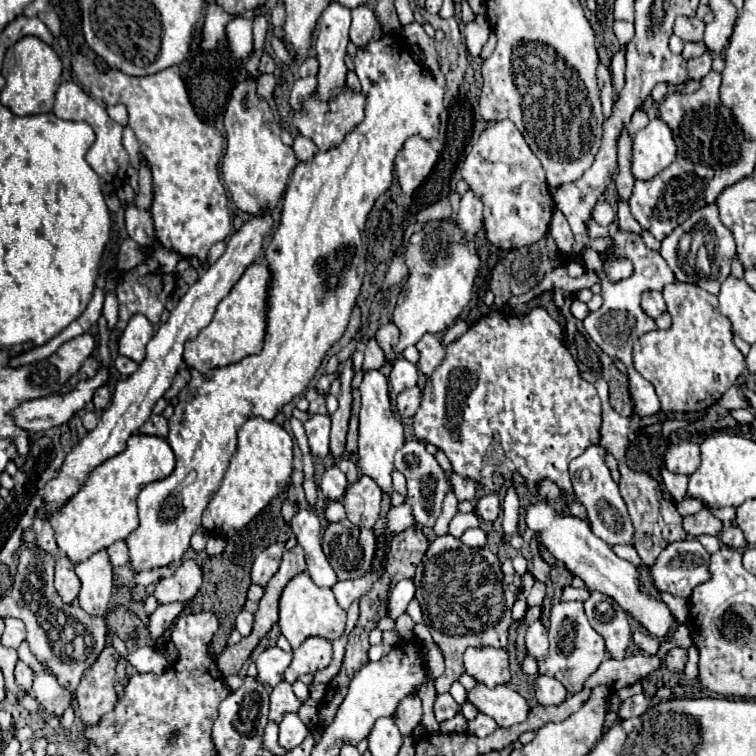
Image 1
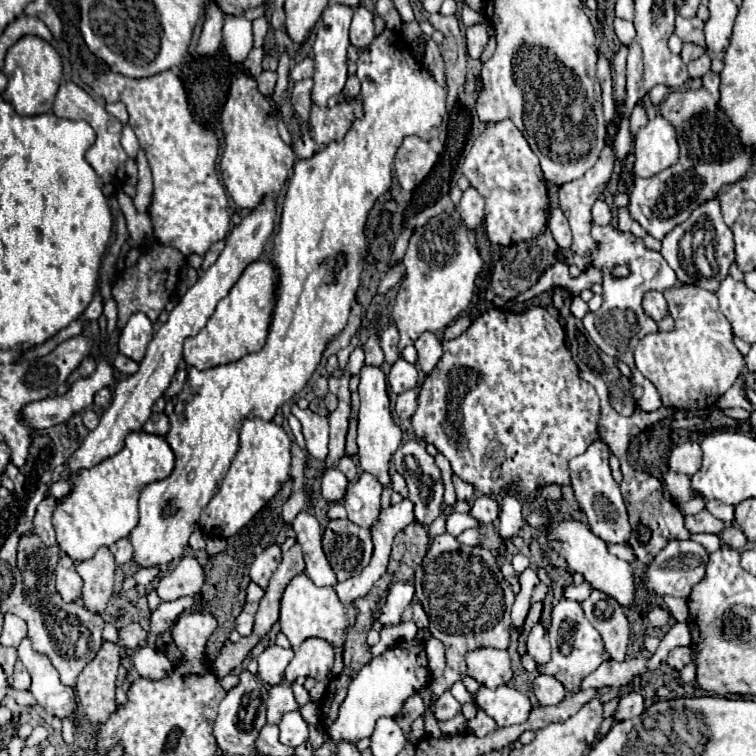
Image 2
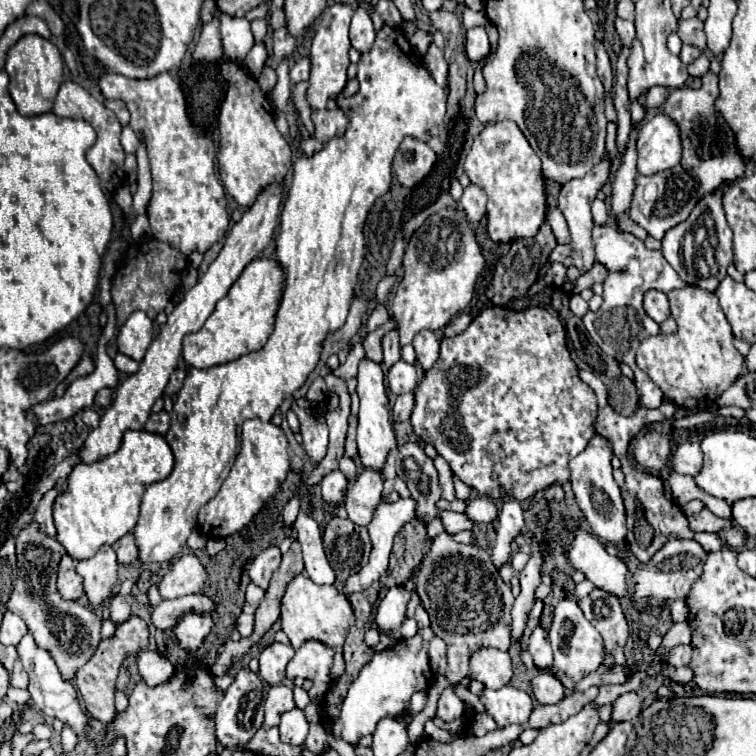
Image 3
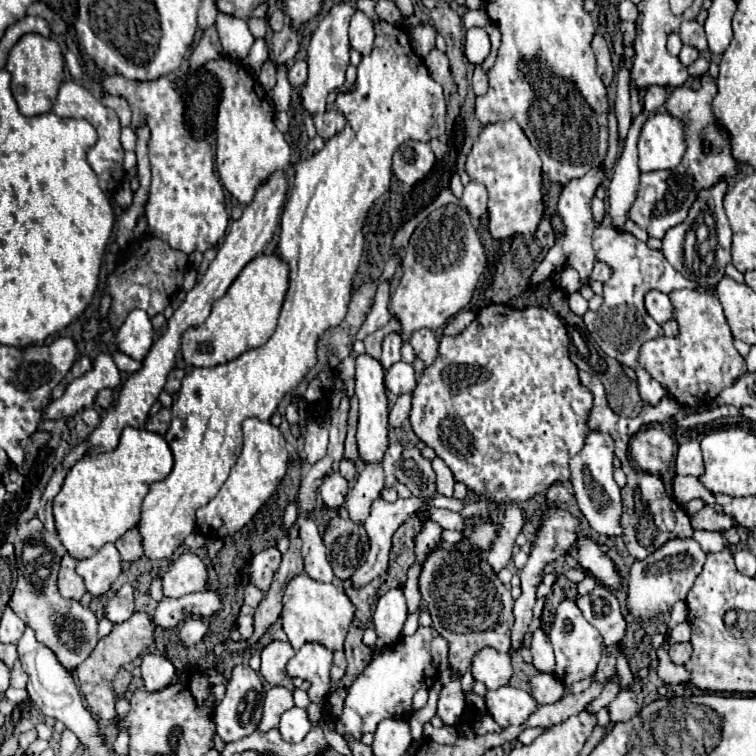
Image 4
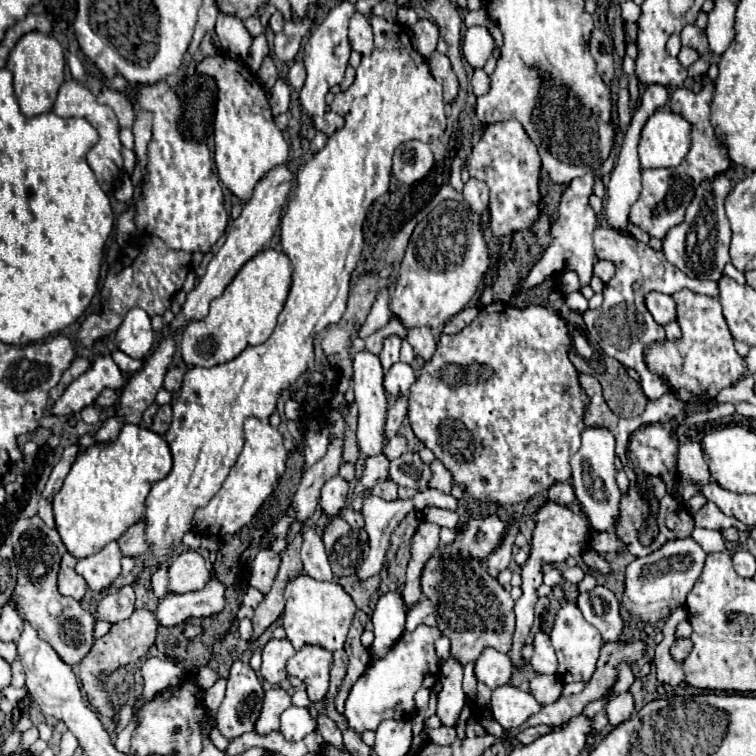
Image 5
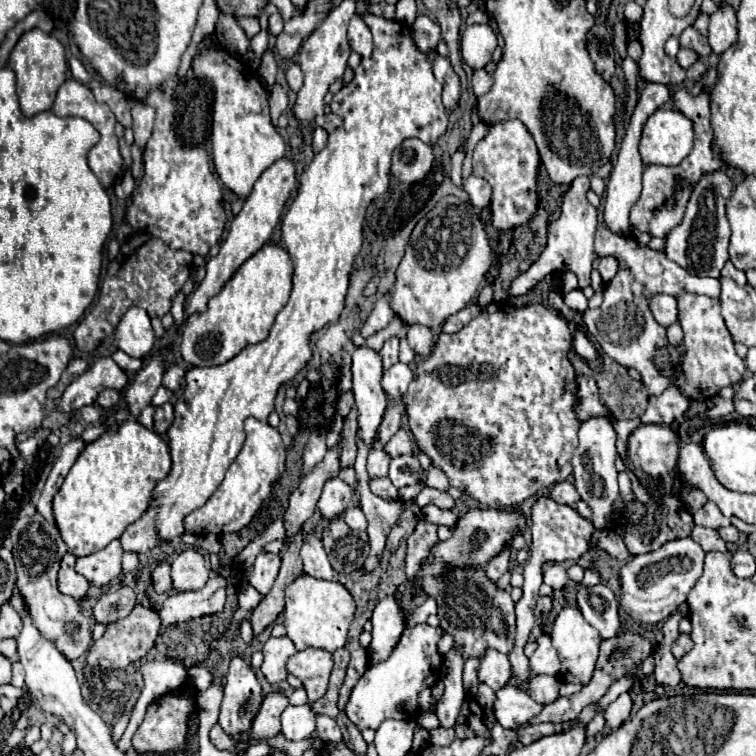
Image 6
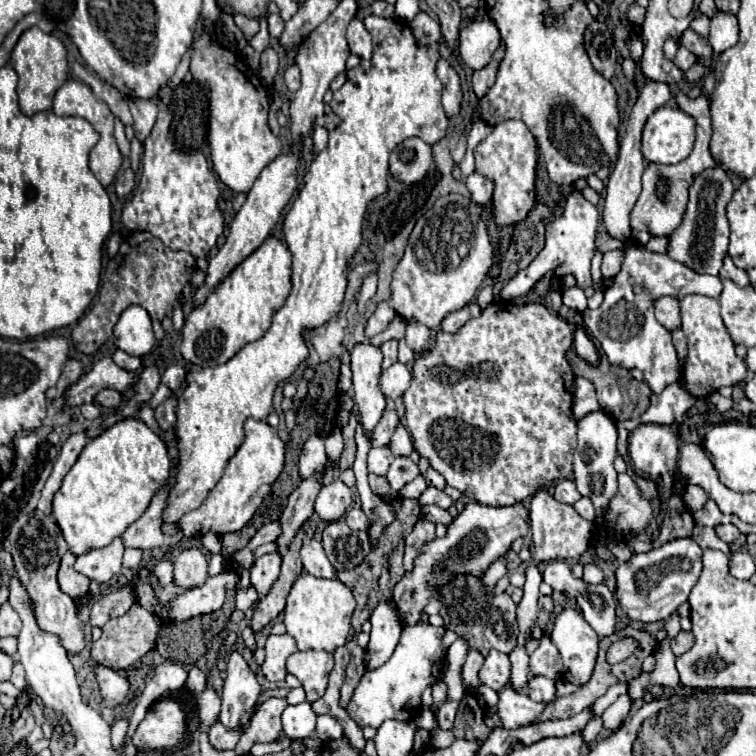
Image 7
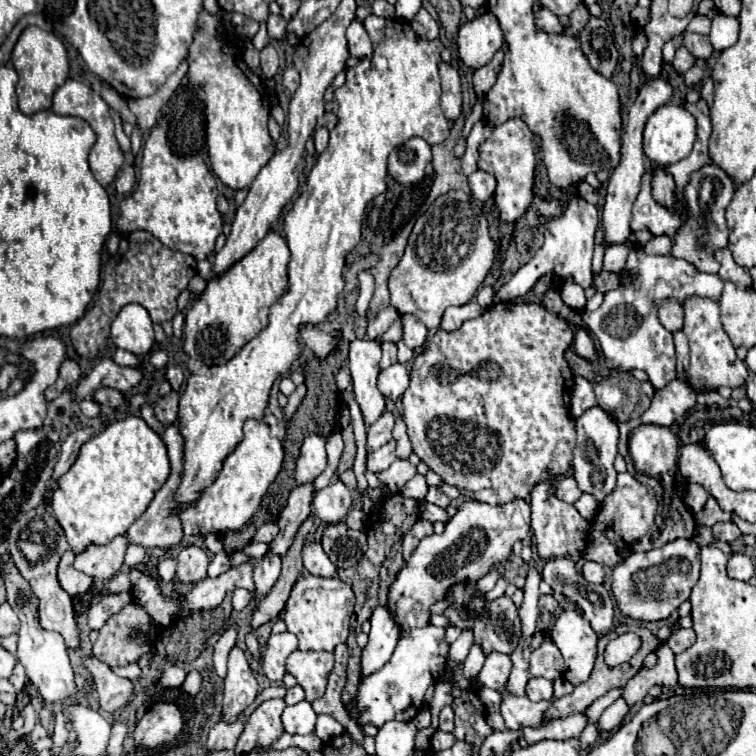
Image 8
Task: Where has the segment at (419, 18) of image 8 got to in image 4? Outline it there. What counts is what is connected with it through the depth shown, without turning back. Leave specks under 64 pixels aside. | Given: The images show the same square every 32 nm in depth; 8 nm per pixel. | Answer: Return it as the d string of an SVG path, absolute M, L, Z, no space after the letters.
M428 22L424 24L418 24L412 28L412 34L410 34L410 42L412 42L412 48L418 56L428 56L428 52L434 48L436 44L436 28Z

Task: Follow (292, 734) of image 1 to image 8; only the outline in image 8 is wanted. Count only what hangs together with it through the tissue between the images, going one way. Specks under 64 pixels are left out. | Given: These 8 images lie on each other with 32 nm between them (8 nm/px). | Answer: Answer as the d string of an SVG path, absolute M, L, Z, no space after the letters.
M302 700L294 706L286 706L282 714L284 730L290 734L312 734L316 724L316 712L308 700Z

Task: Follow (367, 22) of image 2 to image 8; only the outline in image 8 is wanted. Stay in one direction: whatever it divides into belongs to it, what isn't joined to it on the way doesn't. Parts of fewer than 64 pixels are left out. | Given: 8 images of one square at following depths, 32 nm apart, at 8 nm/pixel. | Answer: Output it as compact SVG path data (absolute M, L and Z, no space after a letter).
M354 20L348 30L346 30L346 40L348 40L348 50L350 56L358 60L370 60L372 58L372 42L368 38L368 32L364 30L362 22Z

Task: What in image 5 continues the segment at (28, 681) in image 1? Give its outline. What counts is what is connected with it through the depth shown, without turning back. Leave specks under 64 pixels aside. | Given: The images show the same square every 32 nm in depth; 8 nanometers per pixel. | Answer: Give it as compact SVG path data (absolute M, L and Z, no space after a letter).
M14 660L14 662L12 662L12 686L24 688L24 680L26 680L24 668L22 668L22 664L20 664L18 660Z

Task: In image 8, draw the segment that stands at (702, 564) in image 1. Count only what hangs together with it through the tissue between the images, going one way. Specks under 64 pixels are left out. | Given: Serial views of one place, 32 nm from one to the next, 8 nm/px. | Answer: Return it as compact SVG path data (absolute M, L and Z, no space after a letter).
M674 540L648 552L632 552L612 570L612 596L622 614L652 622L670 618L678 606L688 600L692 586L700 576L700 546L694 540Z

